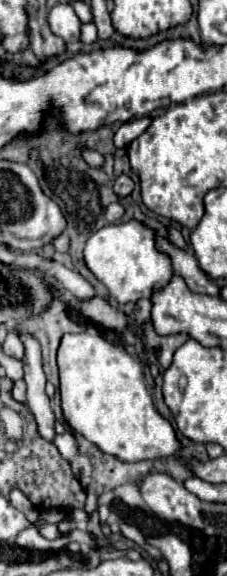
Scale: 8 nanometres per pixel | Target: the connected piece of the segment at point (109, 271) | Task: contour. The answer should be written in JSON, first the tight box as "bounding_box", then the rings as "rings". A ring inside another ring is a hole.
{"bounding_box":[84,220,173,304],"rings":[[[130,220],[120,224],[108,224],[94,232],[84,246],[86,268],[100,280],[110,296],[118,304],[138,302],[140,298],[150,298],[156,290],[162,290],[173,276],[172,264],[166,254],[160,254],[154,246],[154,232],[144,224]]]}

